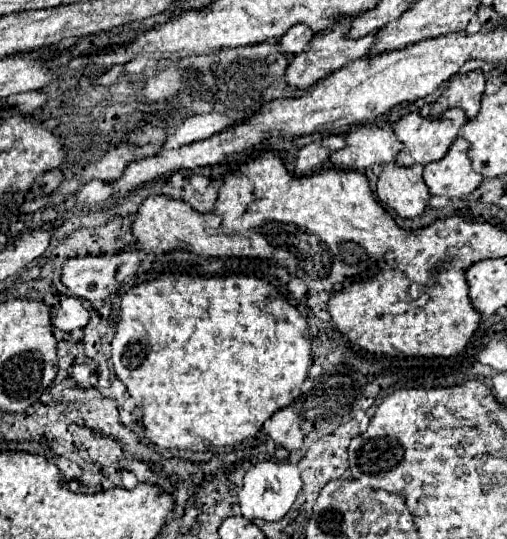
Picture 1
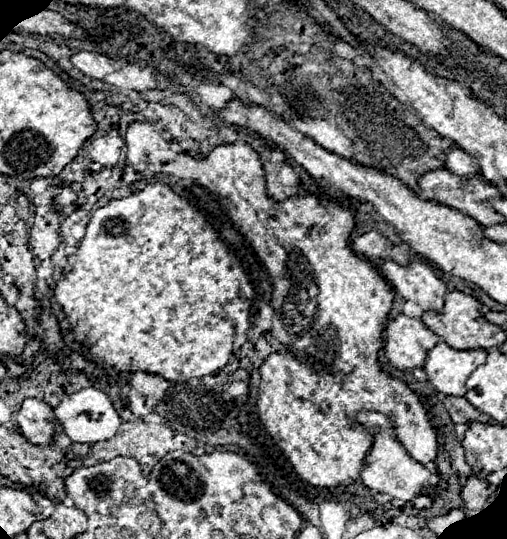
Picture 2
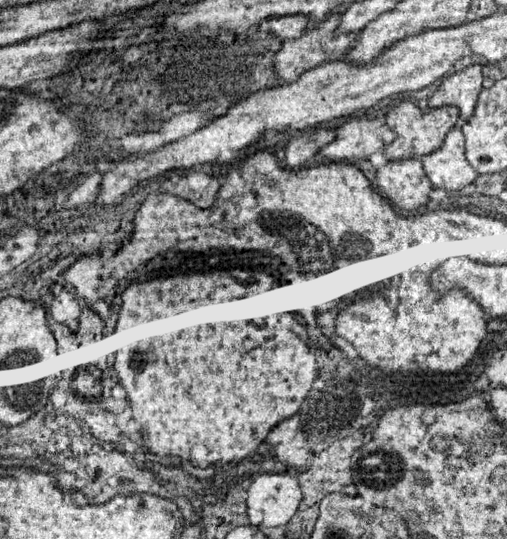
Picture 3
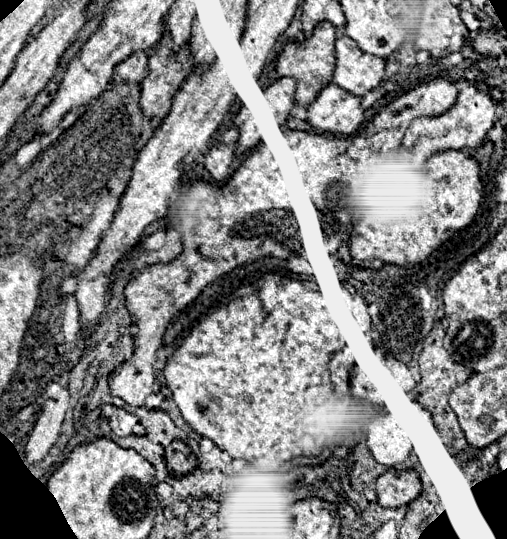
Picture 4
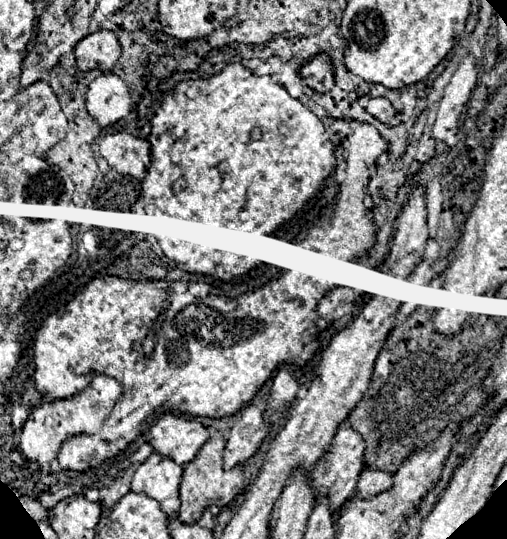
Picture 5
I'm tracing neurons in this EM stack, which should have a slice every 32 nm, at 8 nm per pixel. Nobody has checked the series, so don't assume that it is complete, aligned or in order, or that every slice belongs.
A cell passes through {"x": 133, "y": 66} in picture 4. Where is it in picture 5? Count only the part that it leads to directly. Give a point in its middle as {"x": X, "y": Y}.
{"x": 371, "y": 482}

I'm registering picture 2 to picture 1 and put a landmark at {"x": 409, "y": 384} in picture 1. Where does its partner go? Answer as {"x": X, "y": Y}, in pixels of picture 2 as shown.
{"x": 257, "y": 463}

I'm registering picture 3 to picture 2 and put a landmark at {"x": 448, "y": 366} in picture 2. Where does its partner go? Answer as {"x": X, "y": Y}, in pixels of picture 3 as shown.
{"x": 447, "y": 167}

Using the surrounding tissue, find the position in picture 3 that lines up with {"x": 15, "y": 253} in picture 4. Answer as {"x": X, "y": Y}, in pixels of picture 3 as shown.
{"x": 83, "y": 107}

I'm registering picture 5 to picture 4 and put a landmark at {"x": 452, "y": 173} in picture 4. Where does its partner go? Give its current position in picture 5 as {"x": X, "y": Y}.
{"x": 64, "y": 372}

